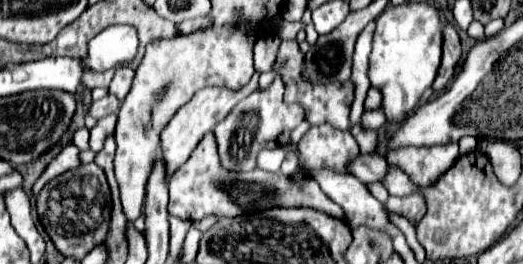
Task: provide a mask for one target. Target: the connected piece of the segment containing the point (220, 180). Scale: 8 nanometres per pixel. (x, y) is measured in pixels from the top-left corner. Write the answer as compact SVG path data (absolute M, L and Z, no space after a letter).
M209 132L203 136L203 140L197 144L197 148L191 152L189 160L171 176L169 180L169 214L177 216L181 220L203 220L205 216L241 216L245 212L261 212L265 208L273 206L293 206L293 204L305 204L313 206L317 210L323 210L335 218L345 220L343 210L333 204L319 188L315 180L307 180L305 184L297 186L291 184L281 172L271 174L265 170L251 170L251 172L229 172L221 168L221 160L217 156L217 142L215 136Z

